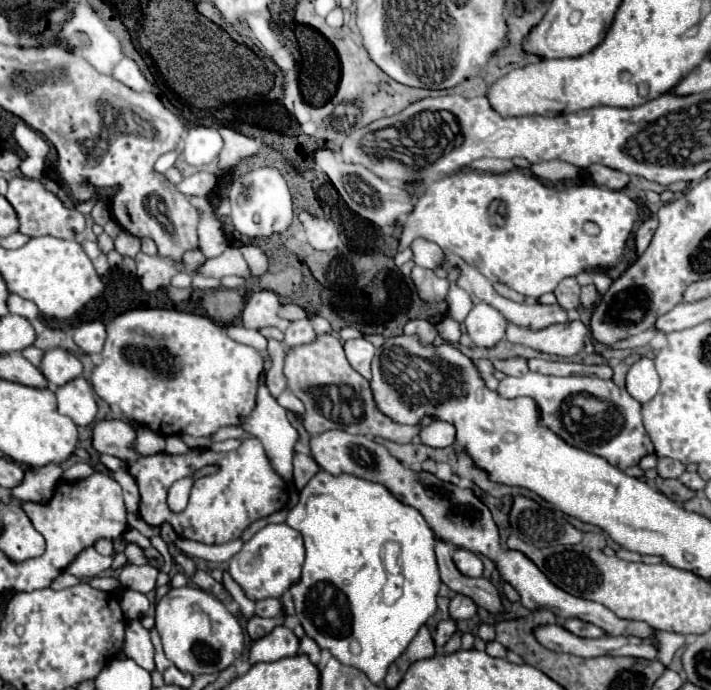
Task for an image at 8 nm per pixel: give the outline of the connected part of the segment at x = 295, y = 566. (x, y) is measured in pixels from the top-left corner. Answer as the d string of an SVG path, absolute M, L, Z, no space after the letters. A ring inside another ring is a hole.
M287 523L265 525L249 541L245 541L243 549L237 553L237 561L243 567L243 571L235 571L235 555L233 555L229 561L229 573L241 585L241 589L251 601L267 597L281 599L291 585L299 583L303 559L305 559L305 549L299 531L291 529Z

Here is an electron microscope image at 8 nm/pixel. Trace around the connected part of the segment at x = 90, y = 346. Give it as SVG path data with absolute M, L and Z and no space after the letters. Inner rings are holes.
M91 321L91 323L79 325L75 329L75 333L73 333L73 341L87 355L101 353L103 343L105 343L105 337L107 337L107 331L105 331L105 325L101 321Z

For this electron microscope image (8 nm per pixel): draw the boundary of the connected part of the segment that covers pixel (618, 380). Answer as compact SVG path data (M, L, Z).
M621 361L621 363L617 363L613 367L613 383L617 387L621 387L621 389L625 387L625 375L627 375L627 371L629 371L629 365L625 361Z

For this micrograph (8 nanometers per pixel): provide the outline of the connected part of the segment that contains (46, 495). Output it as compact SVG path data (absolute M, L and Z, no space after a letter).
M49 465L49 469L31 469L25 473L23 483L13 489L13 497L19 499L21 503L33 501L33 503L47 503L53 497L55 485L61 479L61 469L53 469L53 465Z

